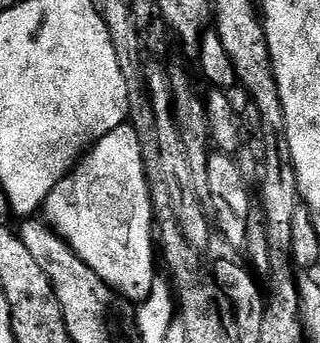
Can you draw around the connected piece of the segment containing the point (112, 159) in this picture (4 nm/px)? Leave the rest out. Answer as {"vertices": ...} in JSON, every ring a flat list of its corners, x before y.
{"vertices":[[120,125,98,141,77,162,77,168,68,173,51,191,43,206,43,217,53,229,70,245,113,289,133,303,140,303,154,292,153,287,153,247,155,251,155,222,153,220,153,198,149,179,145,175,145,160,139,143,139,135,132,125]]}

